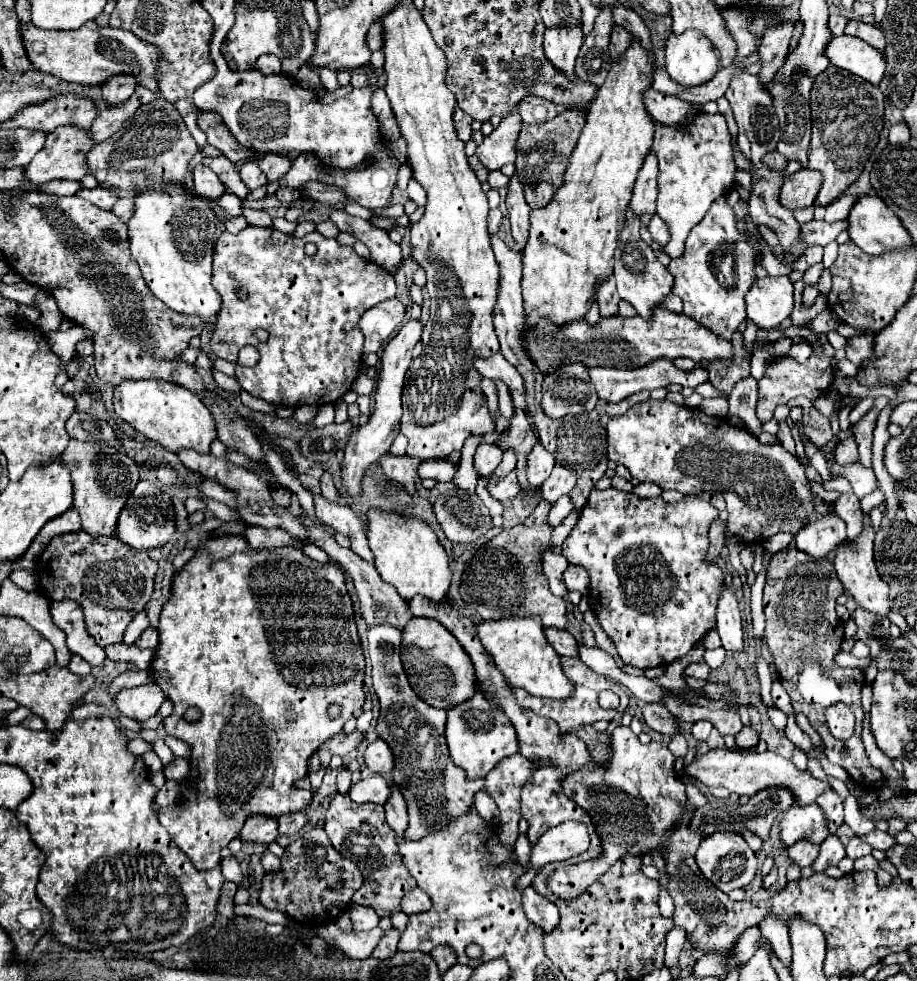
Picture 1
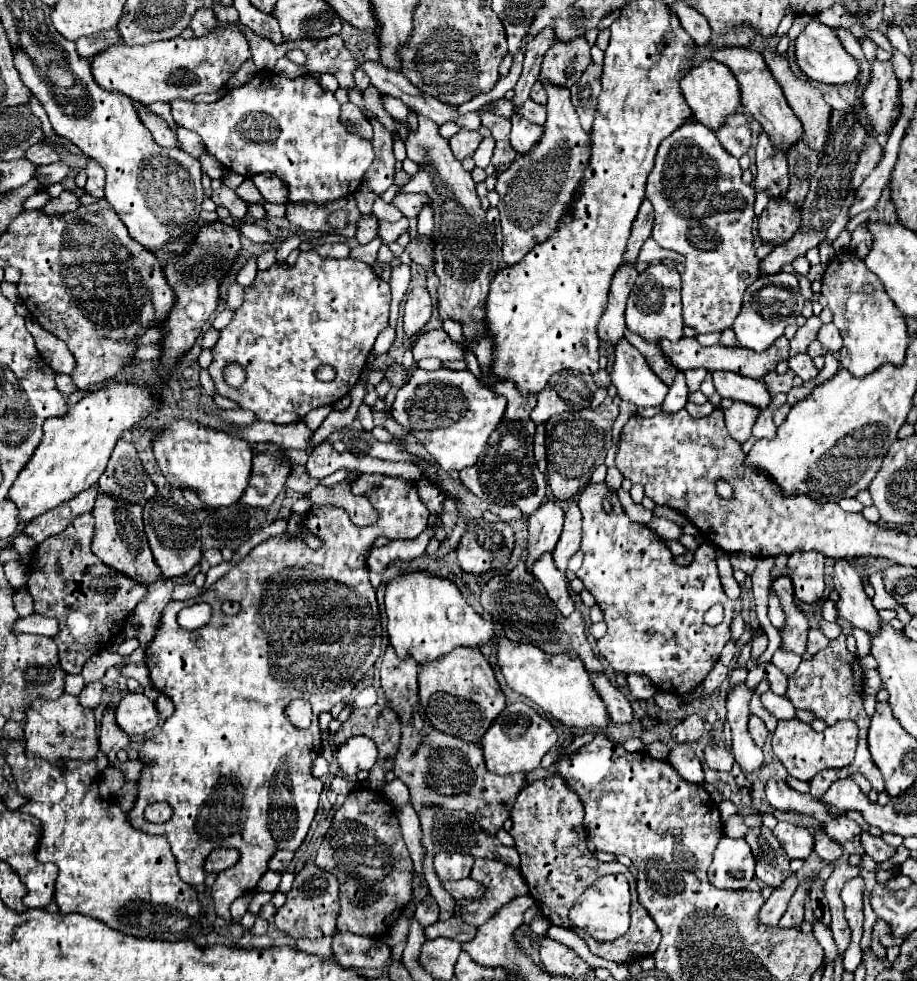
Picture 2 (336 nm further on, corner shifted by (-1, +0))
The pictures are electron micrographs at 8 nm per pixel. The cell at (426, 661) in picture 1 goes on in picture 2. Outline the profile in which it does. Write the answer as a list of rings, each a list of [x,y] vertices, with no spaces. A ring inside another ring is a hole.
[[[457,647],[435,661],[419,665],[419,699],[435,729],[471,743],[479,743],[493,717],[505,709],[505,695],[499,689],[489,661],[479,649],[469,647]]]

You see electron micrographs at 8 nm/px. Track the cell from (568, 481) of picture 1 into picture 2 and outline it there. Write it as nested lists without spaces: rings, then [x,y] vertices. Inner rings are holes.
[[[555,499],[545,501],[533,517],[529,517],[529,559],[527,559],[527,569],[531,571],[533,561],[545,553],[553,551],[555,543],[559,541],[563,529],[563,507]]]

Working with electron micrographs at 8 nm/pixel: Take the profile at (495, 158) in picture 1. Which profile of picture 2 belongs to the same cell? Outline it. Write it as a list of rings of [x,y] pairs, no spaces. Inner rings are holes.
[[[461,129],[459,133],[455,133],[455,135],[451,137],[449,145],[451,145],[453,155],[455,155],[459,161],[463,161],[465,157],[471,157],[471,155],[473,155],[473,151],[479,147],[479,141],[481,141],[481,139],[483,139],[483,137],[479,135],[479,131]]]

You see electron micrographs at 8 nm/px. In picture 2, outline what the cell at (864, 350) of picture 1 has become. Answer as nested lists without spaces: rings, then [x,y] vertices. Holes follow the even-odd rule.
[[[829,323],[829,325],[821,325],[817,339],[819,339],[819,341],[821,341],[821,343],[831,351],[831,353],[841,351],[843,339],[841,339],[841,335],[839,335],[839,331],[835,329],[835,325],[833,325],[833,323]]]

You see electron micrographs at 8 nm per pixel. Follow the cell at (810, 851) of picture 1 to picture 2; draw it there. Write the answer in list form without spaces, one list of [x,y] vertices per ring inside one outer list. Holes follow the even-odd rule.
[[[791,873],[791,875],[783,881],[781,887],[773,889],[771,897],[769,897],[769,899],[765,901],[765,905],[761,907],[761,923],[765,923],[765,925],[777,925],[777,923],[779,923],[779,919],[781,919],[781,915],[785,913],[787,903],[789,903],[789,899],[793,897],[797,885],[799,885],[799,881],[797,881],[795,873]]]

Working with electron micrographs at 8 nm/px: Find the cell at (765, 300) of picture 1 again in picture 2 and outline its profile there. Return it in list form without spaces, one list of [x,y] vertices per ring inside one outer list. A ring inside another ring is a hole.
[[[781,271],[781,273],[775,273],[775,275],[759,277],[745,291],[741,311],[735,319],[735,329],[733,331],[737,335],[739,347],[749,347],[749,349],[755,349],[755,351],[763,351],[769,345],[773,345],[773,341],[783,335],[785,327],[793,325],[795,319],[801,315],[803,303],[805,303],[805,299],[799,291],[799,281],[793,273],[783,273]]]

